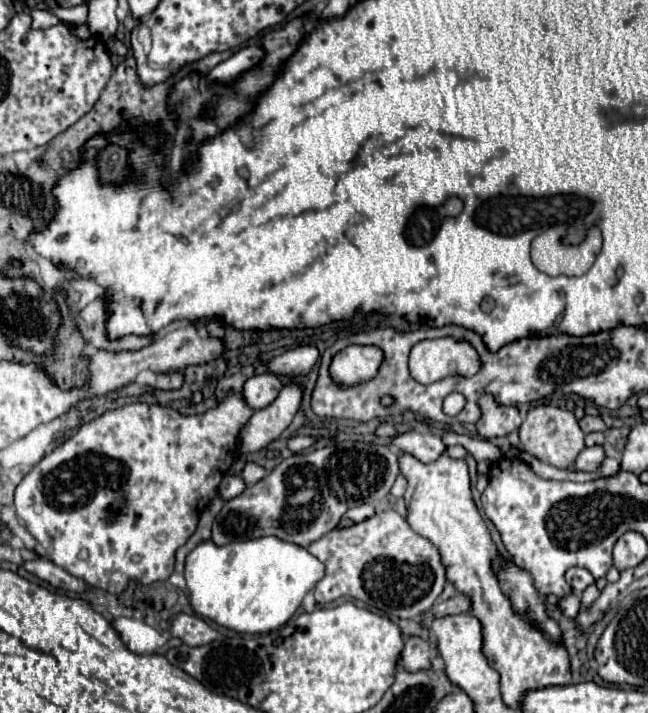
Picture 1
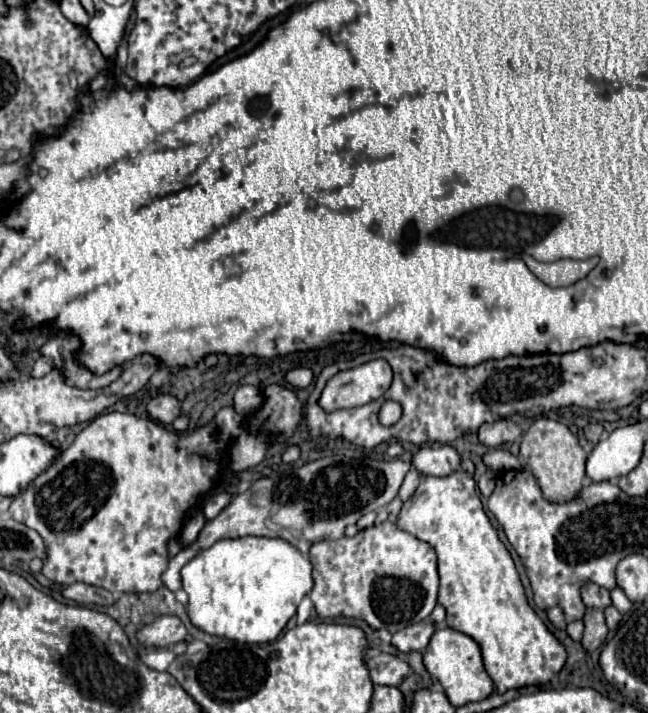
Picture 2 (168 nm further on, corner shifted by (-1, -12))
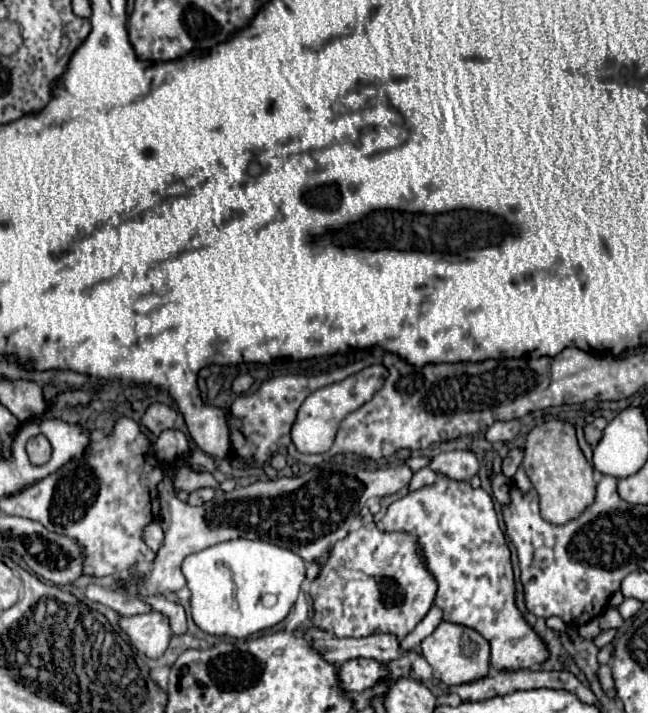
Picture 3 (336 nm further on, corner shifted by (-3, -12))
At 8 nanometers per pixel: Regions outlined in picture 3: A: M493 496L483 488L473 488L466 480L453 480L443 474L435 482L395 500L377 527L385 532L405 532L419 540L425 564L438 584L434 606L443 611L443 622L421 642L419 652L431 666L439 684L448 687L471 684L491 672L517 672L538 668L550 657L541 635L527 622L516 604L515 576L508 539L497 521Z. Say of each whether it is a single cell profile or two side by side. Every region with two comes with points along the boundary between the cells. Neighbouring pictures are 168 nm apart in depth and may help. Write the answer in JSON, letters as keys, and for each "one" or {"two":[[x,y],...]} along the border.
{"A":{"two":[[443,621],[466,625],[474,629],[488,643],[489,668],[491,671]]}}

